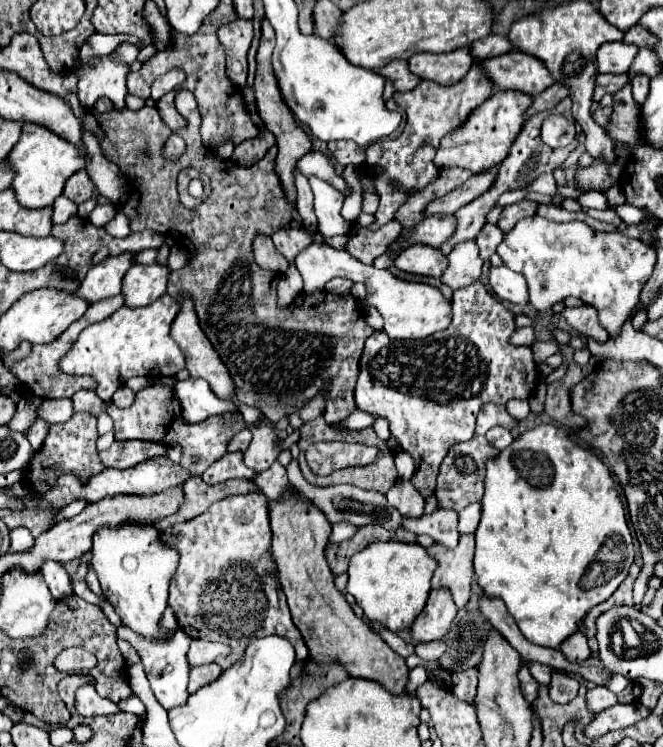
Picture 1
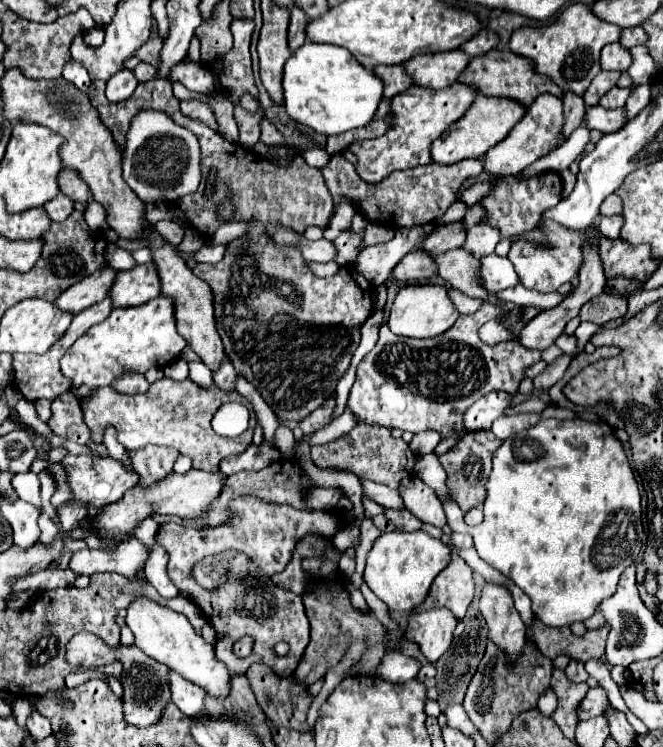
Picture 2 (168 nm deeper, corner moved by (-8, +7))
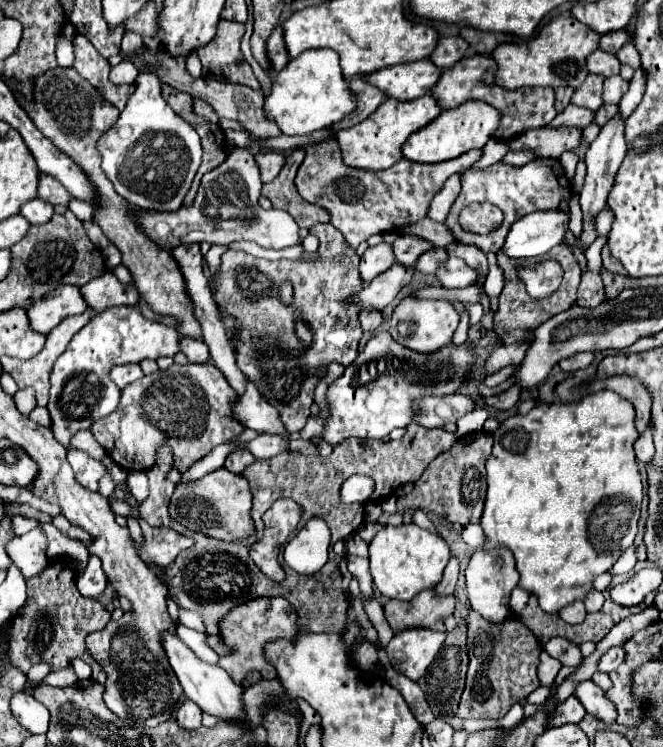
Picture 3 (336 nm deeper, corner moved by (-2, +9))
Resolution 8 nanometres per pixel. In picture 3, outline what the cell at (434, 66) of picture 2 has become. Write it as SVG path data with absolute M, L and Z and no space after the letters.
M421 59L369 73L365 75L365 81L383 91L387 97L413 101L429 93L437 83L437 77L441 77L441 69L437 69L429 59Z

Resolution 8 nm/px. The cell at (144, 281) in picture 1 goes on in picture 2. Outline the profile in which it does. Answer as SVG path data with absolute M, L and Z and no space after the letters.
M153 261L135 265L131 271L121 271L111 287L113 307L137 307L161 295L159 273Z

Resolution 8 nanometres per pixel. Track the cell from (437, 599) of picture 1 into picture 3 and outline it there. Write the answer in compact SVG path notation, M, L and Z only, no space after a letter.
M407 629L389 641L385 651L399 673L411 681L419 681L435 659L443 641L445 633L431 629Z

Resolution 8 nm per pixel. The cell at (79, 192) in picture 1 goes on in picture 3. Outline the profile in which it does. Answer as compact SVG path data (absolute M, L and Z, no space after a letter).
M39 173L37 197L51 203L51 205L67 205L71 201L69 191L57 179L53 179L53 177L45 175L45 173Z

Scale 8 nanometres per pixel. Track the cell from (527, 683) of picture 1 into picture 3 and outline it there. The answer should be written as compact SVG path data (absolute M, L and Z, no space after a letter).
M469 609L465 621L469 641L469 669L457 717L501 719L513 703L521 701L541 685L537 677L541 645L515 613L509 613L503 623L491 623L477 611Z

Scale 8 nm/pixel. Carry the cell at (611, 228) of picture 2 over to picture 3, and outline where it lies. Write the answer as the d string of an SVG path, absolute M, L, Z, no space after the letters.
M597 237L593 245L585 249L587 271L581 275L581 283L577 289L577 305L595 307L605 301L603 281L601 281L601 247L607 243L607 237Z

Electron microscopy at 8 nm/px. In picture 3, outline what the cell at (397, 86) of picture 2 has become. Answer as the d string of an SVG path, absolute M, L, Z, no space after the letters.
M361 75L351 79L349 89L357 97L357 107L355 107L353 113L349 113L349 117L343 117L341 121L333 123L329 127L331 133L337 133L341 129L349 129L349 127L361 123L365 117L369 117L373 113L373 109L377 109L385 101L385 95L379 89L373 89Z

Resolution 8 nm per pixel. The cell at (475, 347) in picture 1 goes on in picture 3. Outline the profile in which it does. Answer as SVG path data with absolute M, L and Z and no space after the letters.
M387 331L377 333L359 357L345 367L343 375L327 389L329 419L325 421L321 439L337 445L347 437L383 439L395 427L413 423L413 403L429 393L455 393L469 373L475 355L469 343L461 347L447 345L431 355L415 353L397 341Z

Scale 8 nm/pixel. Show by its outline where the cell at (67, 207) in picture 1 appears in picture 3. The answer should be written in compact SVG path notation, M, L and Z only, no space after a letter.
M33 199L27 201L21 211L19 211L31 225L41 225L45 221L49 221L53 217L53 205L41 201L41 199Z

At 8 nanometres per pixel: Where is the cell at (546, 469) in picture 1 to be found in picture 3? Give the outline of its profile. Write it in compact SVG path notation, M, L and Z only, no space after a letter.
M597 391L591 395L585 395L577 403L553 403L553 405L537 405L531 409L527 415L511 415L505 421L501 421L499 429L493 433L495 445L493 453L487 459L487 501L485 501L485 511L481 517L481 527L487 535L487 543L483 545L485 549L491 549L495 545L507 545L513 551L517 571L521 575L519 587L527 589L529 593L535 593L539 599L539 605L543 611L559 611L565 605L583 599L591 589L593 589L593 579L613 567L613 563L619 559L621 551L629 545L633 545L635 535L637 535L637 519L641 513L641 501L643 501L643 485L641 485L641 475L633 451L633 443L637 441L639 431L635 427L635 409L631 401L621 397L615 391Z

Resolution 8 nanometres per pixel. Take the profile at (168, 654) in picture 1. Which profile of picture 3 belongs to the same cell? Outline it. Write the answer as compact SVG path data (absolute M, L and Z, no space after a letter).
M185 699L183 705L181 705L179 711L177 711L177 723L179 723L183 729L189 729L189 731L199 729L199 727L201 727L201 709L199 709L193 701Z

